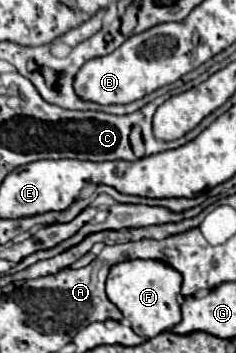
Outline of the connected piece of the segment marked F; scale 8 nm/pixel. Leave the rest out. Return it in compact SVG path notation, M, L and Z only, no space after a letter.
M123 261L111 267L107 277L107 297L113 305L119 307L125 319L131 321L131 327L141 337L155 337L159 333L171 331L179 319L181 309L177 303L177 295L181 289L181 275L165 265L163 261Z

